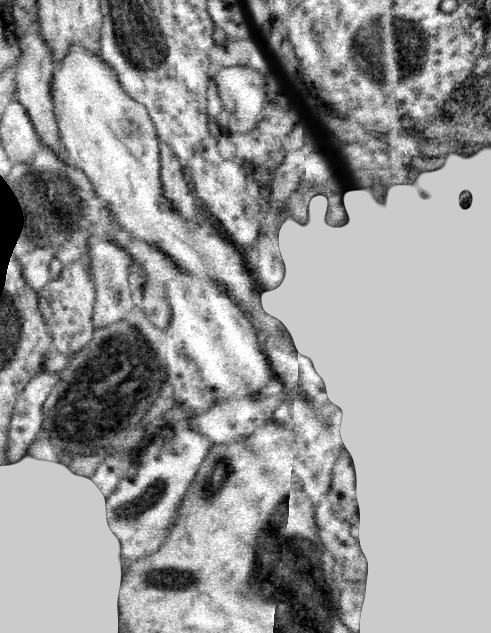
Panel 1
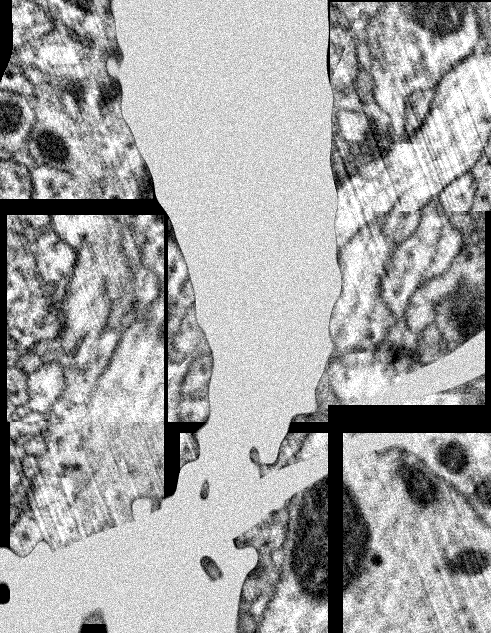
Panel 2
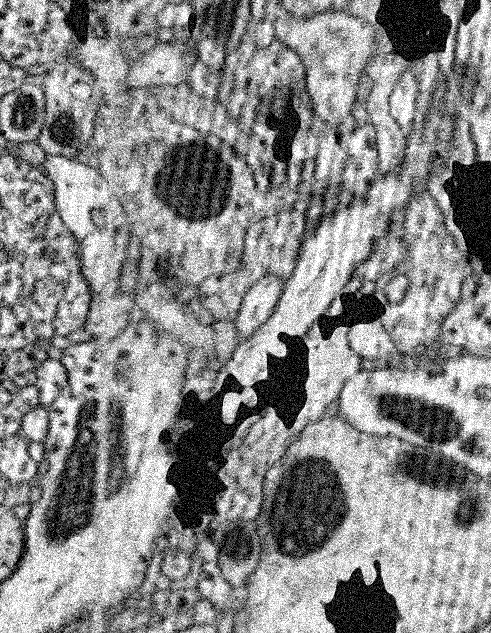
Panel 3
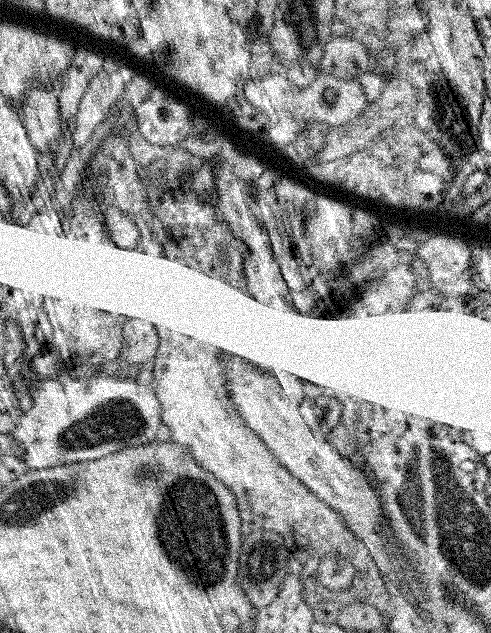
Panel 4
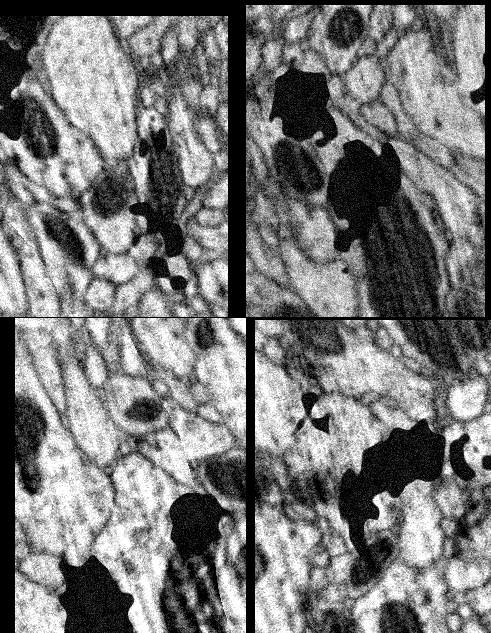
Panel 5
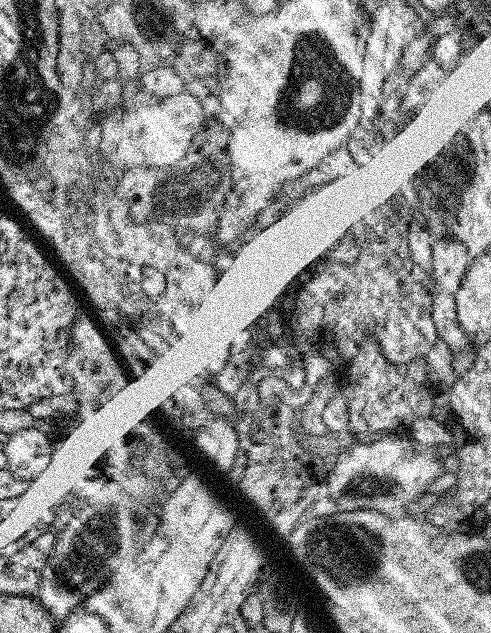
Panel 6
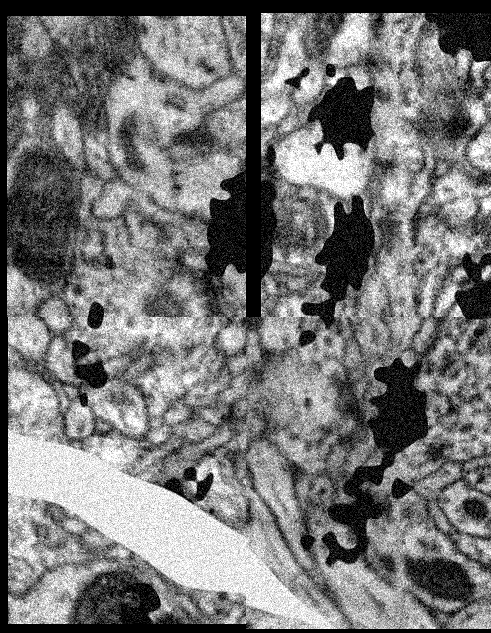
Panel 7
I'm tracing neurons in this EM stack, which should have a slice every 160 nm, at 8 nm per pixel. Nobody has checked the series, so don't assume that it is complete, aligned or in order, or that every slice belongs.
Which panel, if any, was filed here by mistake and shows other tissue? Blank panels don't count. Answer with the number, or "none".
5

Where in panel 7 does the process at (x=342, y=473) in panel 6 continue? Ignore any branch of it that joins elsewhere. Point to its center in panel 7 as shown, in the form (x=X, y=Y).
(x=113, y=451)

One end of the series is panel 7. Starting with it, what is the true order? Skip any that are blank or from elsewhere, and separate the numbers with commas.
7, 6, 4, 3, 2, 1

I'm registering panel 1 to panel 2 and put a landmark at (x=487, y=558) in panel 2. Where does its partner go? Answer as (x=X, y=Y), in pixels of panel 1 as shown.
(x=129, y=575)

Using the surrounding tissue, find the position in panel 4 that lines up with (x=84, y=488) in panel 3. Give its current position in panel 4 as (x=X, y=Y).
(x=448, y=525)

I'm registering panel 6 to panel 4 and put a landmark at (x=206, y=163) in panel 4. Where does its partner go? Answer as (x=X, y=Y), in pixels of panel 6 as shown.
(x=293, y=305)

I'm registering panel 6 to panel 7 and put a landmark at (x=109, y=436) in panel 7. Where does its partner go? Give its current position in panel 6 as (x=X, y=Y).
(x=388, y=444)

